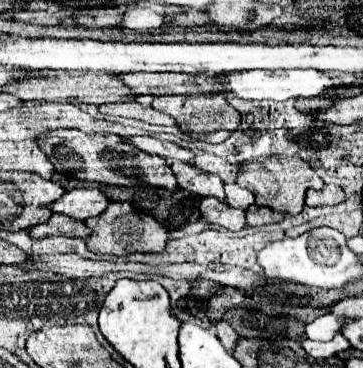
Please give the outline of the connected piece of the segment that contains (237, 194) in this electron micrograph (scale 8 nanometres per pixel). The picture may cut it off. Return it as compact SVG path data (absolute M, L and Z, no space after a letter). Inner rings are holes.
M228 183L226 185L226 203L230 207L250 207L254 203L254 195L250 191L246 191L244 187L238 187L236 183Z

